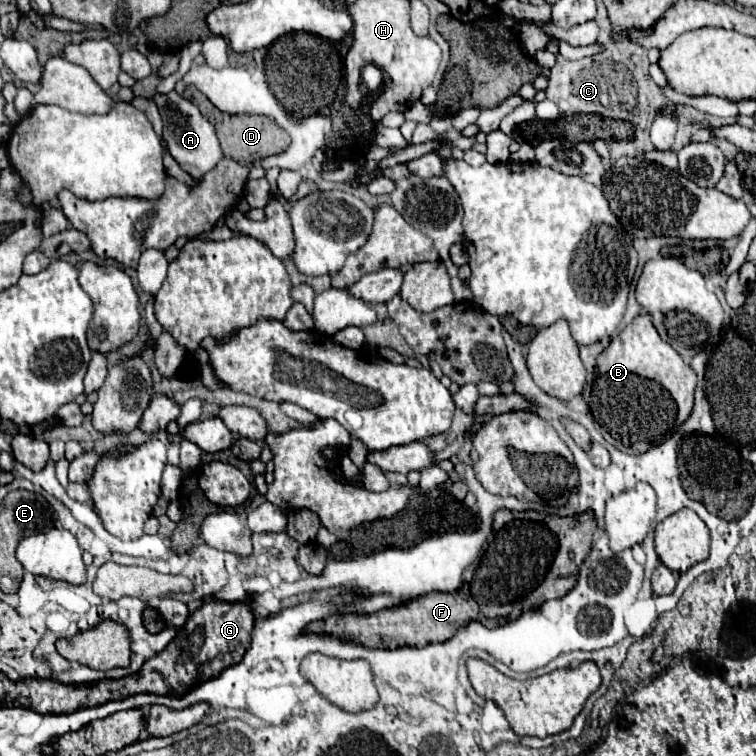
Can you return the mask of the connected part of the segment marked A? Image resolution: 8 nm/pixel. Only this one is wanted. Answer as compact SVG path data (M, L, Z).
M176 90L168 94L154 94L154 102L162 116L164 140L168 144L168 150L174 156L174 160L182 166L182 170L186 170L192 178L198 178L208 170L212 170L222 158L222 150L220 150L220 142L216 138L214 126L200 114L200 110L190 100L176 94Z

